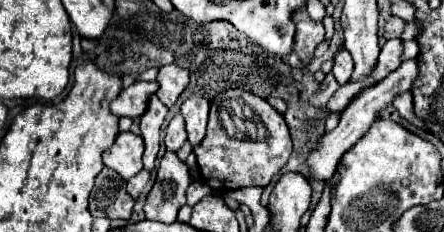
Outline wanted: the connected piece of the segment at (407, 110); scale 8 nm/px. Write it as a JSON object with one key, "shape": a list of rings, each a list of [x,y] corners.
{"shape":[[[401,94],[401,96],[397,96],[397,100],[393,100],[393,106],[397,108],[397,112],[399,112],[405,120],[413,122],[413,124],[419,126],[419,128],[427,128],[427,126],[413,114],[413,96],[411,96],[411,94]]]}

